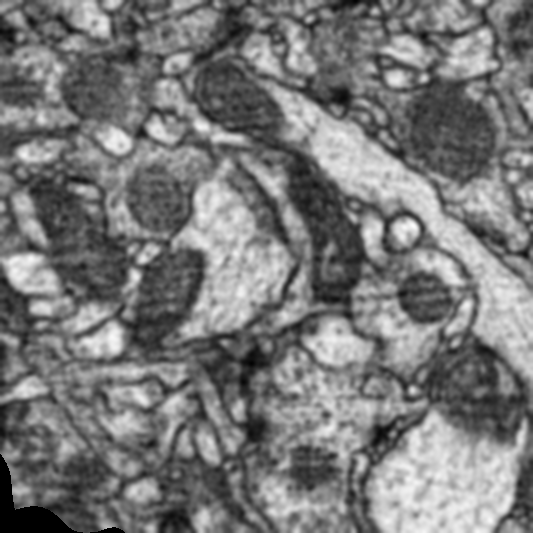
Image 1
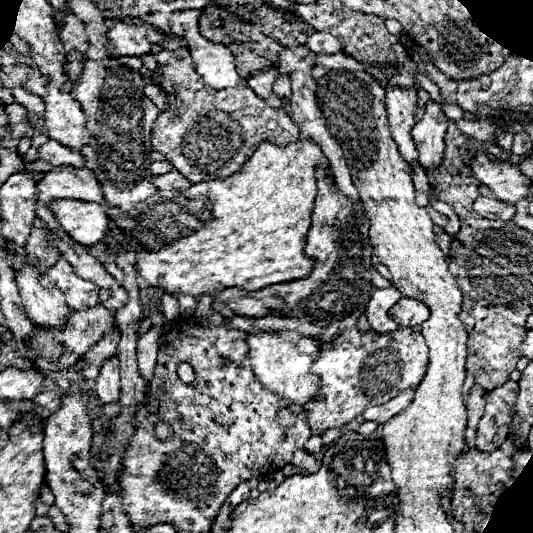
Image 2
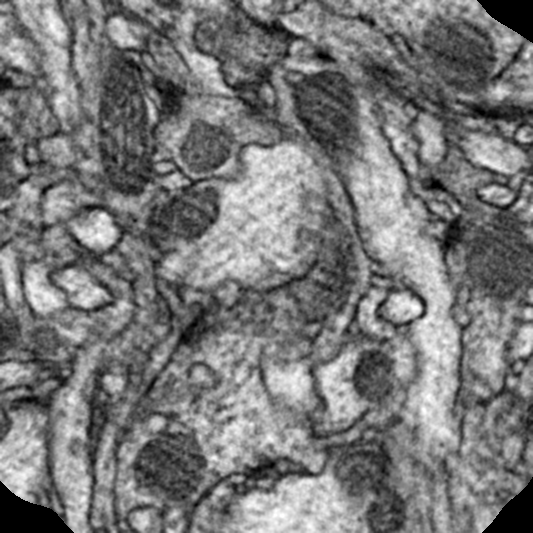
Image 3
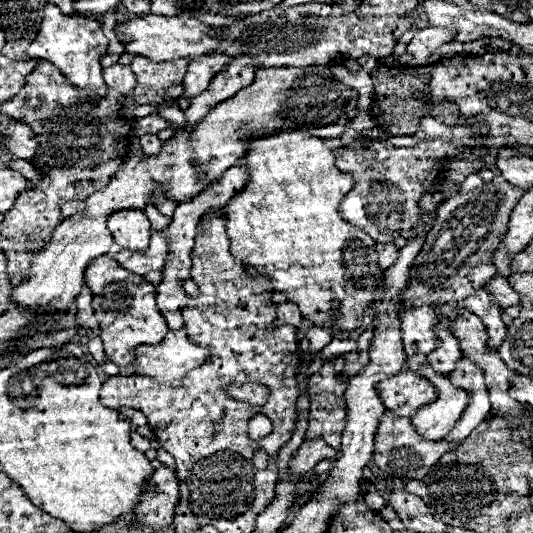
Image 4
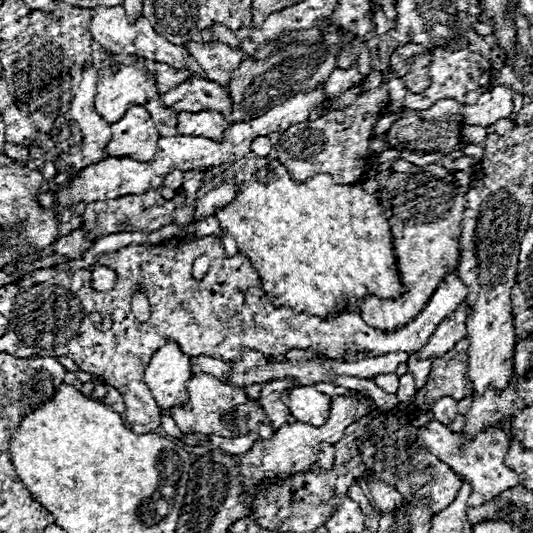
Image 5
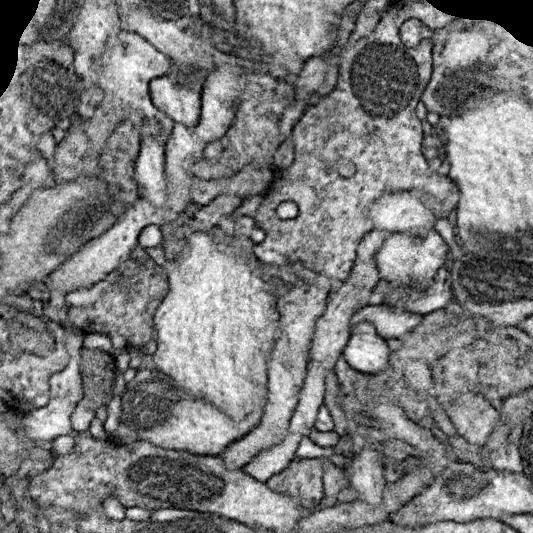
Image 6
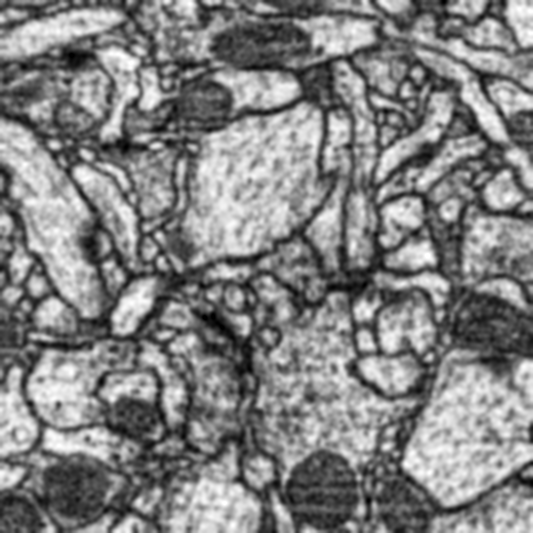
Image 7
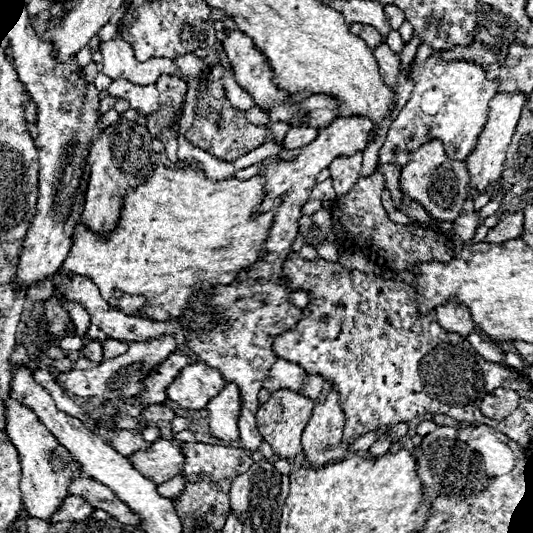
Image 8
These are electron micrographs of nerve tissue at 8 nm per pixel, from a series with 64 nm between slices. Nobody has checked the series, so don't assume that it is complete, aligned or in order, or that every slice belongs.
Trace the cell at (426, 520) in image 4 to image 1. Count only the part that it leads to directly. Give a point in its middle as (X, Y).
(150, 489)

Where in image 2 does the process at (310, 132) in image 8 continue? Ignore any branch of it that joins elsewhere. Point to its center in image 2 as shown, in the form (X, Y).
(172, 182)

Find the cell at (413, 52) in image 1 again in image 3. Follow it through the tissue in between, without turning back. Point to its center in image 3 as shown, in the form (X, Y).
(490, 153)

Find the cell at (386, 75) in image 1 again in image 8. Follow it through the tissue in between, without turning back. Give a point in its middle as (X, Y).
(71, 344)

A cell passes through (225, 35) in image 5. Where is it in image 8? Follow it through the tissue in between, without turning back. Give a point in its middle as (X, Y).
(393, 14)

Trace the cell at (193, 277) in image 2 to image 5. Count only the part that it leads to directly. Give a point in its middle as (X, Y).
(309, 244)

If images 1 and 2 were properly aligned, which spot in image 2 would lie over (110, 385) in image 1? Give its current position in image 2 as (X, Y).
(56, 264)

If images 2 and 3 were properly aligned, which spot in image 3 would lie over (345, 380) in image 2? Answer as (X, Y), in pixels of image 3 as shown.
(342, 383)

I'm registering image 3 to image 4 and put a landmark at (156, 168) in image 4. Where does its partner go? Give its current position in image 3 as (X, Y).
(413, 244)

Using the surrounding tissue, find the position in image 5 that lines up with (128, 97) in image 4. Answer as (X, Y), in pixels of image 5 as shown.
(432, 403)

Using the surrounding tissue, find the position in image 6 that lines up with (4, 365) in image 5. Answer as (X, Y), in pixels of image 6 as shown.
(442, 56)

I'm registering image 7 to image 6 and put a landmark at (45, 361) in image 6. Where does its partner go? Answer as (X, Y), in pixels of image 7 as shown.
(90, 104)

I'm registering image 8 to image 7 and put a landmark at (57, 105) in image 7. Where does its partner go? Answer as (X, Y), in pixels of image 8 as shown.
(178, 10)

